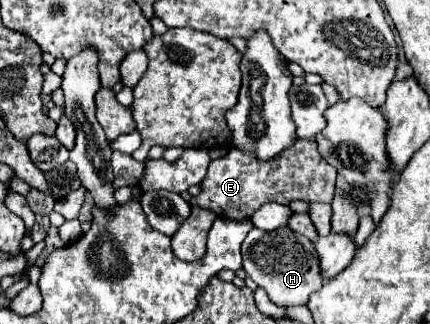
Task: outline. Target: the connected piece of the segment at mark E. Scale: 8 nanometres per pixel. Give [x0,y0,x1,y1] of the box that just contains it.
[189,139,337,221]

